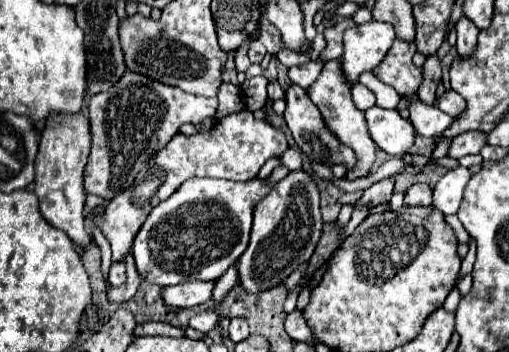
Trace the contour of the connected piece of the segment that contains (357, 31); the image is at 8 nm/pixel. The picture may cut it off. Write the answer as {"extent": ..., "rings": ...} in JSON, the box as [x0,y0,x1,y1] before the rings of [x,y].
{"extent":[342,21,396,85],"rings":[[[368,21],[344,31],[342,69],[346,79],[356,85],[362,71],[372,71],[388,53],[396,39],[392,23]]]}

